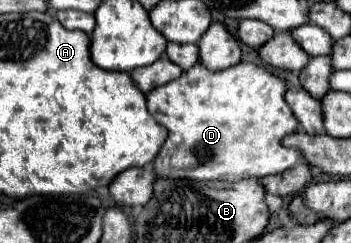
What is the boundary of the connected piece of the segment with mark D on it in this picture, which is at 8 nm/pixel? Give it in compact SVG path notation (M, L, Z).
M246 62L224 72L210 72L196 64L180 78L148 92L148 112L168 130L168 138L154 158L156 176L238 182L292 168L302 154L280 144L286 134L296 130L296 118L284 102L284 92L284 82L270 70Z

